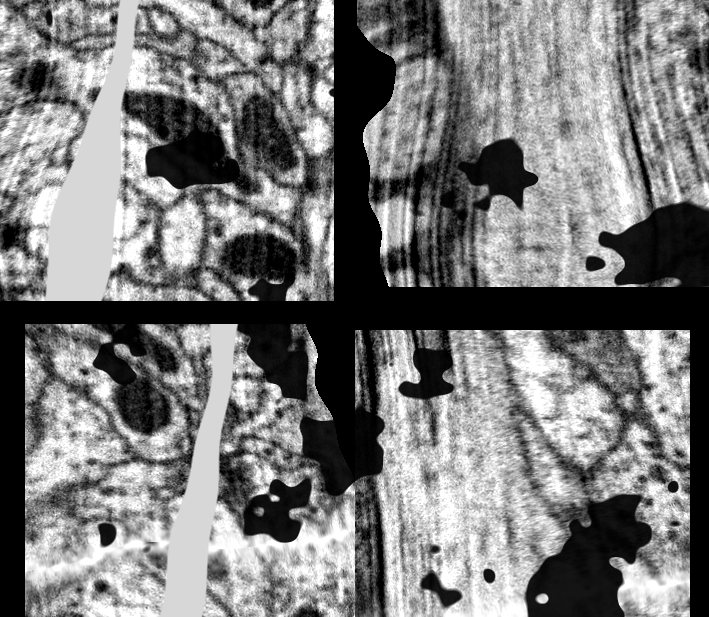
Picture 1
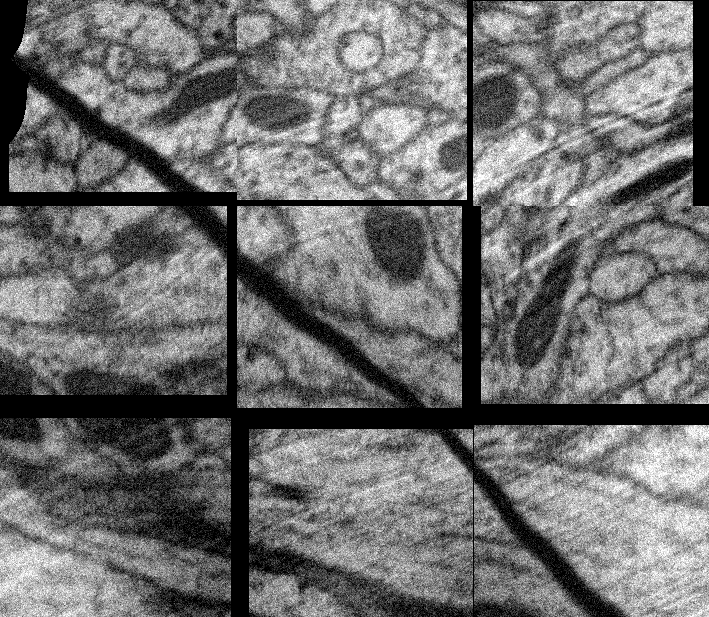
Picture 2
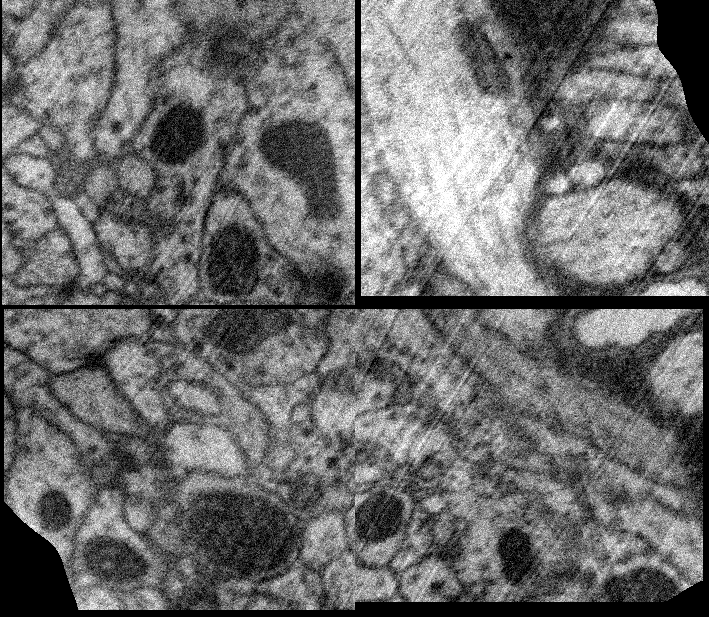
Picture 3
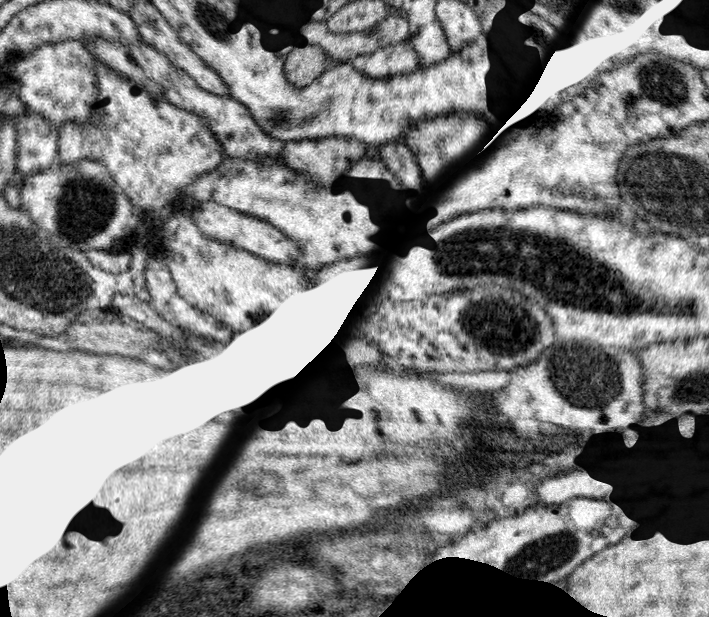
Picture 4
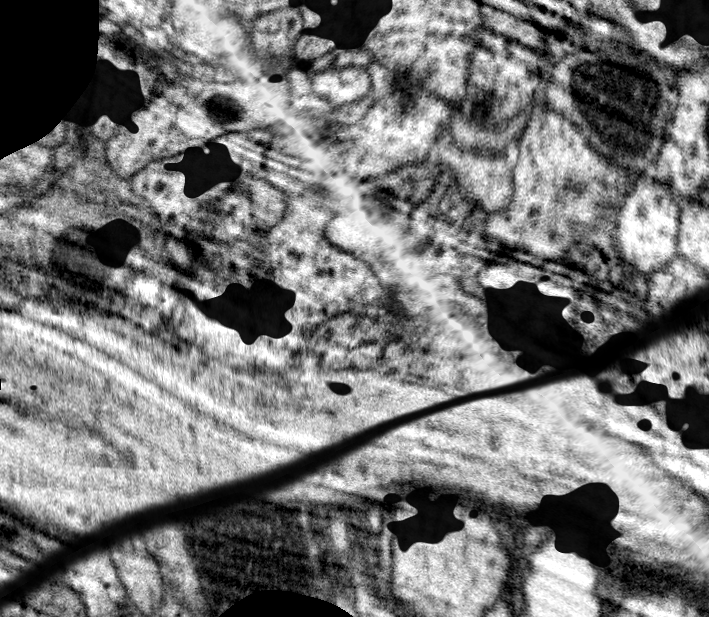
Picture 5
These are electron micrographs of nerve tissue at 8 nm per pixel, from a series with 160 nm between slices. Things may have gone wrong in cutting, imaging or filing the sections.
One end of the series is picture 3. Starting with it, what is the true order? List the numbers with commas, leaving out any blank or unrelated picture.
3, 5, 1, 2, 4

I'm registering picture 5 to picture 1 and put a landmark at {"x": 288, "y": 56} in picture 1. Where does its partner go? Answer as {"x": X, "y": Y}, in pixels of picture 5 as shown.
{"x": 544, "y": 36}

